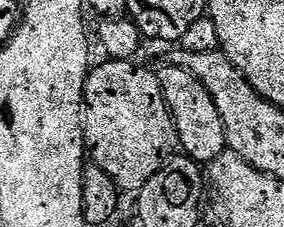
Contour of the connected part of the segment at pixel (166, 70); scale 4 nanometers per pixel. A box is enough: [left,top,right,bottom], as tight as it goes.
[158,63,228,163]

